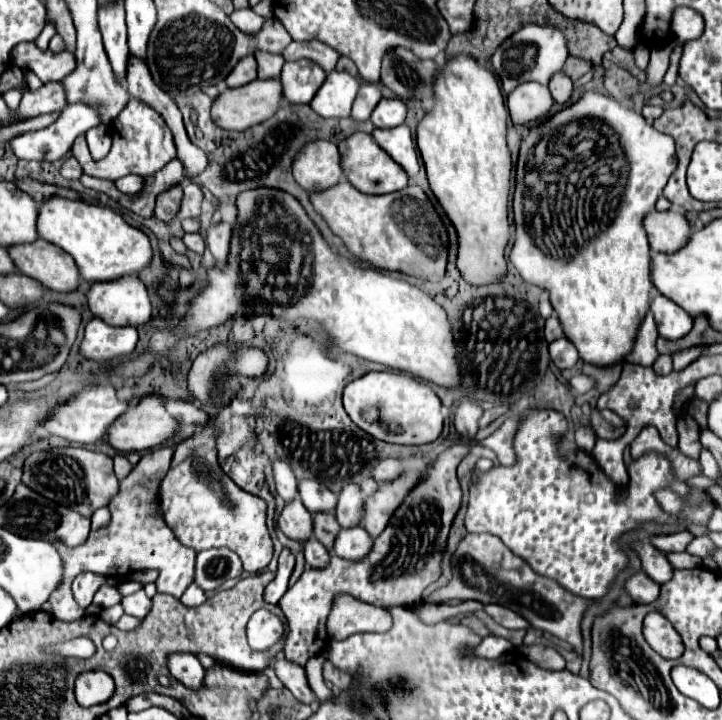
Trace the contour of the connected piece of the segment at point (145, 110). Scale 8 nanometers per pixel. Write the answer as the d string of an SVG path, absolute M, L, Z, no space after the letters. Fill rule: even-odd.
M131 98L123 112L117 118L117 124L113 128L113 146L111 152L103 160L93 160L85 136L79 136L73 146L73 156L83 166L83 172L95 178L107 178L117 180L127 174L139 174L139 176L151 176L157 170L161 170L171 158L175 158L175 144L173 134L163 122L163 118L151 110L151 106L145 106L145 102Z

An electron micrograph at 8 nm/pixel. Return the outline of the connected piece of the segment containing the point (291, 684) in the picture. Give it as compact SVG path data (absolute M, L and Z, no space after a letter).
M279 656L273 664L277 678L291 690L291 694L303 702L303 704L313 704L315 702L315 694L311 692L307 678L305 678L305 668L295 664L295 662L287 662L285 656Z

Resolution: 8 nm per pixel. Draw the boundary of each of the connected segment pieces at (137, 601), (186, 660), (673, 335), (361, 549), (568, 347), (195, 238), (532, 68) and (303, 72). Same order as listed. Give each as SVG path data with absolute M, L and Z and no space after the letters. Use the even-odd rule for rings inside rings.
M139 590L131 596L125 596L121 600L123 608L125 608L125 614L131 614L131 616L137 616L137 618L143 618L149 614L151 610L151 598L145 594L145 590Z
M171 654L169 656L171 674L187 688L201 690L205 682L205 668L201 666L199 658L193 654Z
M655 296L651 310L655 314L659 336L663 336L667 340L679 340L689 334L689 330L693 326L693 318L681 306L677 306L673 300L669 300L665 296Z
M355 526L355 528L343 528L333 544L333 552L341 558L347 560L359 560L371 550L373 538L367 534L365 528Z
M559 338L559 340L551 342L551 344L549 344L549 354L551 354L551 360L555 362L555 366L557 366L559 370L573 368L575 362L579 360L577 348L575 348L567 338Z
M185 234L183 236L183 242L185 242L185 246L189 250L193 250L197 254L203 254L203 250L205 250L205 242L203 242L201 234Z
M527 22L519 28L519 32L511 34L511 38L507 38L495 50L495 54L491 56L491 64L493 64L493 70L501 78L501 86L505 90L505 94L509 94L515 86L529 82L529 80L547 84L551 74L555 74L557 70L563 68L567 56L569 56L567 38L563 38L563 32L557 26Z
M305 58L285 62L281 72L283 94L291 104L309 104L325 78L327 74L315 62L307 62Z

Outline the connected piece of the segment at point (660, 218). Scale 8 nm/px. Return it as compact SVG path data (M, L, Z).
M651 210L645 216L643 224L645 224L647 238L649 238L649 246L655 252L673 254L673 252L681 250L683 244L687 244L689 236L691 236L691 226L689 226L685 214L681 214L681 212Z

